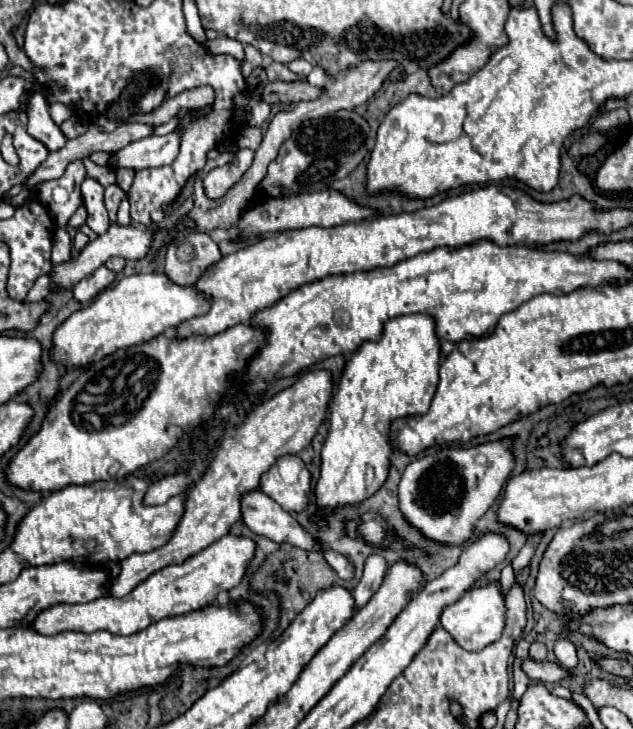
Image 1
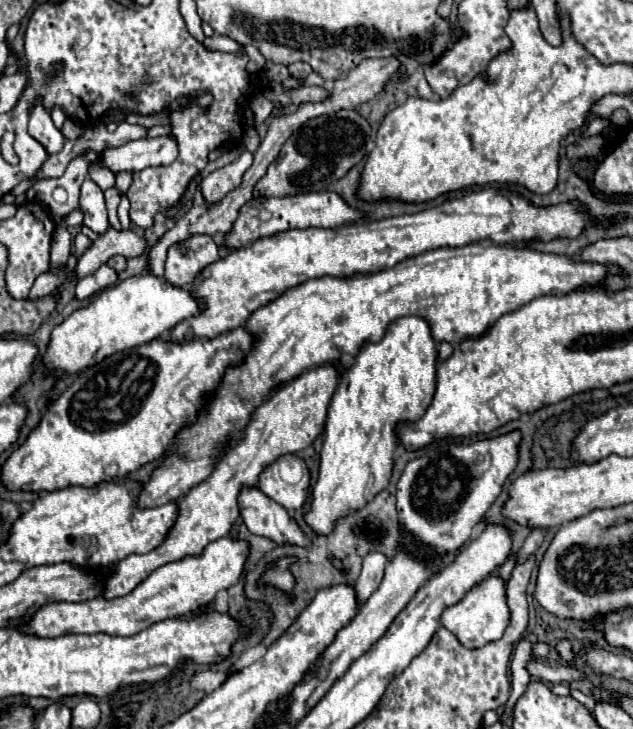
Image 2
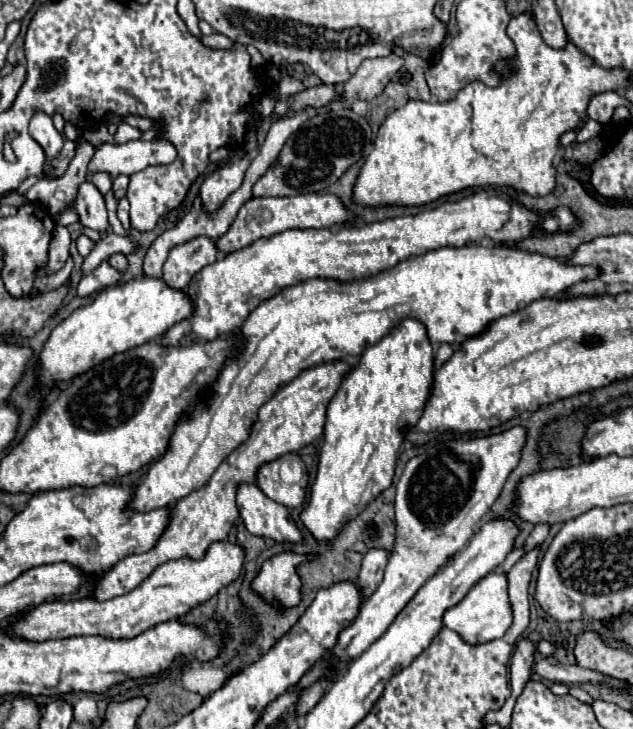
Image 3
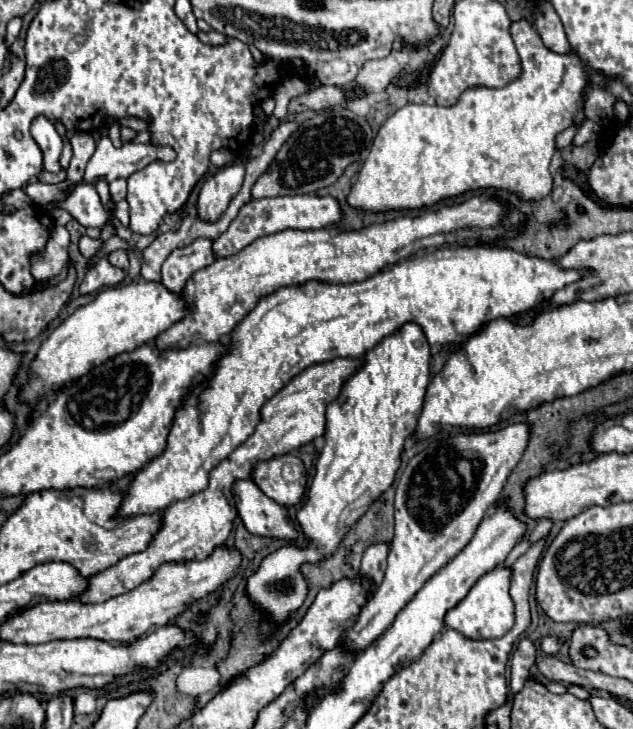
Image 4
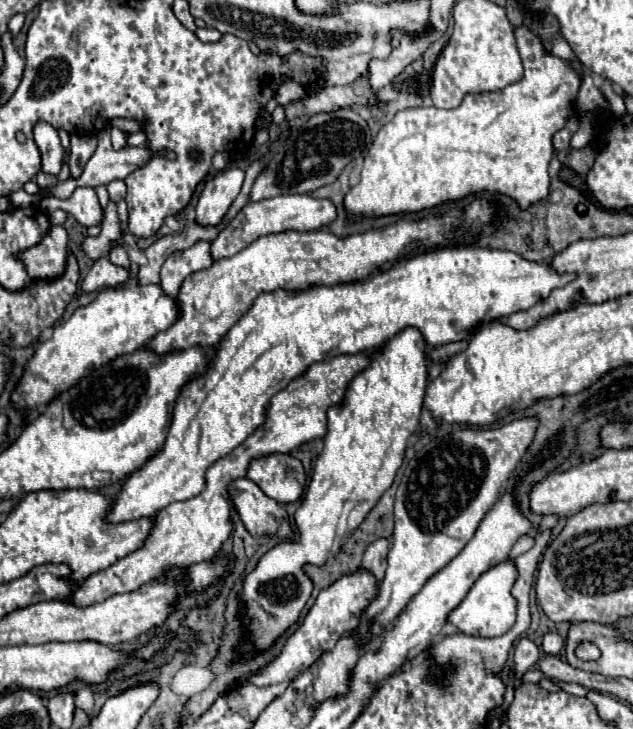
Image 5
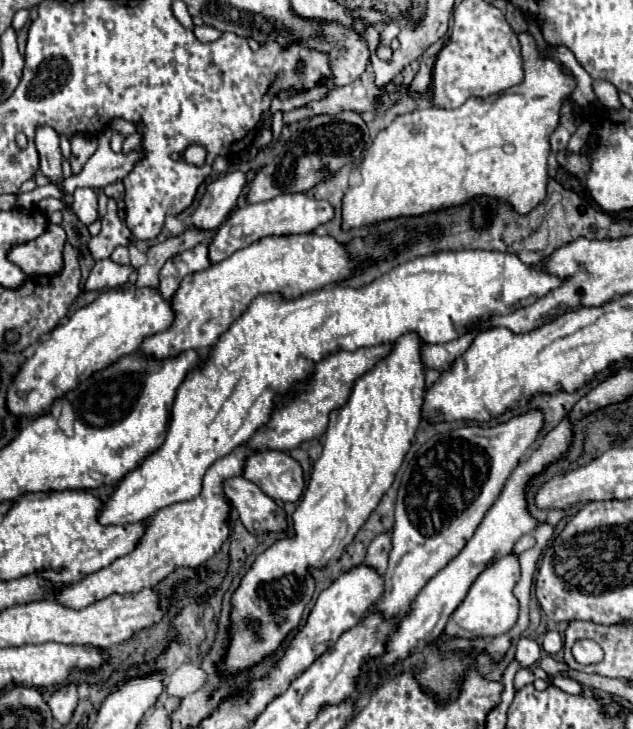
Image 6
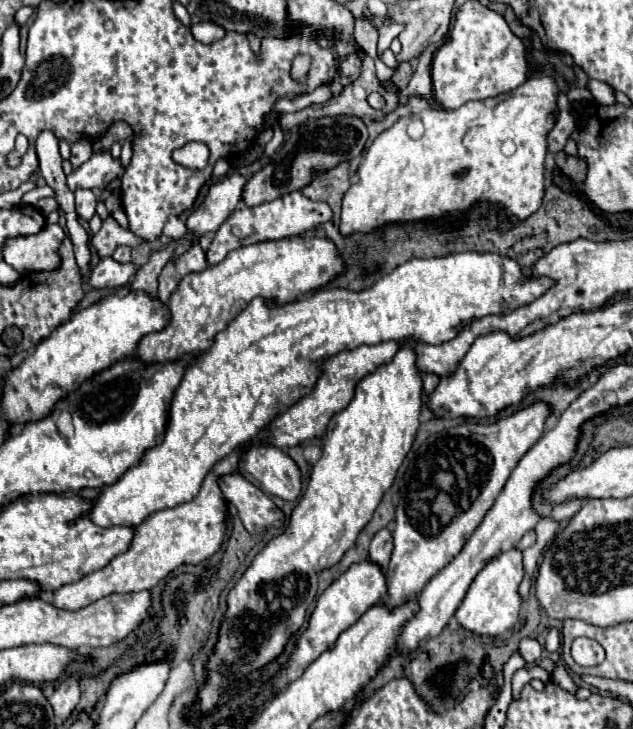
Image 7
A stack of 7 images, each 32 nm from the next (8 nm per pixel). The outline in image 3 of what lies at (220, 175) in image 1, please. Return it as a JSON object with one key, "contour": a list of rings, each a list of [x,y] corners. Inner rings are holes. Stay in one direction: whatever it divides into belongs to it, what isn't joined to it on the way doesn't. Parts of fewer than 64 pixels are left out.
{"contour":[[[246,154],[238,162],[230,162],[204,178],[204,182],[200,186],[200,198],[202,198],[206,212],[218,210],[224,204],[224,200],[228,198],[228,194],[232,194],[236,188],[240,188],[248,164],[250,164],[250,156]]]}

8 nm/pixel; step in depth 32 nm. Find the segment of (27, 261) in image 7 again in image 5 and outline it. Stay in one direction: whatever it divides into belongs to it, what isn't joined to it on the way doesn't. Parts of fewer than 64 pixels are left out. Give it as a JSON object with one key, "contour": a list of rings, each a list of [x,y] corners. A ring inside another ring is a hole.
{"contour":[[[52,226],[44,240],[38,246],[22,252],[20,258],[24,260],[26,270],[34,280],[52,280],[64,272],[66,252],[68,232],[64,230],[64,226]]]}

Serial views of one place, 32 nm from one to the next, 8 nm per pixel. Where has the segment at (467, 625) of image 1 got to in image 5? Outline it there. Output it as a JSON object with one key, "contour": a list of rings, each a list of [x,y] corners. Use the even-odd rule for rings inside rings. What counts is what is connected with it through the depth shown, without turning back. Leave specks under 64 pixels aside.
{"contour":[[[504,560],[502,564],[490,568],[476,580],[476,584],[470,588],[468,596],[448,614],[448,622],[456,626],[466,636],[482,636],[482,638],[494,638],[506,634],[514,622],[516,622],[516,600],[512,598],[510,590],[516,580],[516,566],[510,560]]]}

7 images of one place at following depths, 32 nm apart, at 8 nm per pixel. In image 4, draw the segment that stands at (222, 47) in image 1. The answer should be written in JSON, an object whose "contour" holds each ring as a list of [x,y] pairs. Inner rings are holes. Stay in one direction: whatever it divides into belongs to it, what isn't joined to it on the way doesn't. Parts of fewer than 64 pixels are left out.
{"contour":[[[200,32],[198,34],[198,38],[204,42],[204,44],[212,44],[212,46],[220,46],[220,44],[226,44],[226,36],[224,34],[220,34],[220,32],[210,32],[210,34],[204,34],[204,32]]]}

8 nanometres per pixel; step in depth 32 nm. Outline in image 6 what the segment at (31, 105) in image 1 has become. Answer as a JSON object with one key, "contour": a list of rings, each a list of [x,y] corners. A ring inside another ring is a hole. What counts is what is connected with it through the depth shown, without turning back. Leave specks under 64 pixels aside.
{"contour":[[[40,126],[36,130],[36,148],[40,154],[40,170],[44,176],[48,176],[52,182],[62,182],[62,152],[60,152],[60,140],[58,134],[48,128]]]}

